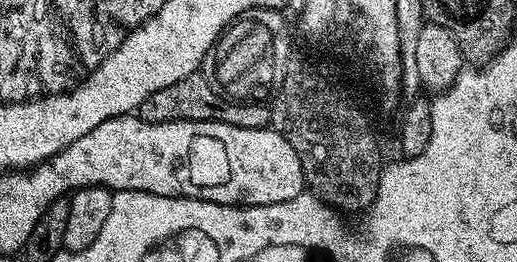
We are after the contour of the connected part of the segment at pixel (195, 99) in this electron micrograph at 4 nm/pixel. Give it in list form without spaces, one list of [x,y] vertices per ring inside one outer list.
[[[201,71],[180,78],[172,86],[164,86],[164,90],[156,90],[149,98],[140,102],[137,116],[144,122],[176,122],[177,120],[215,120],[232,126],[245,128],[264,128],[270,122],[270,109],[262,102],[239,102],[227,98],[217,87],[212,86],[209,75],[202,76]]]

